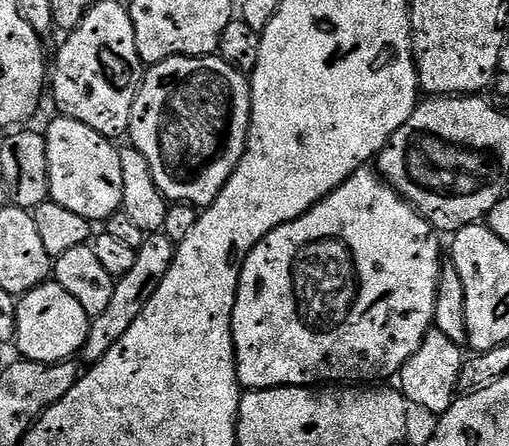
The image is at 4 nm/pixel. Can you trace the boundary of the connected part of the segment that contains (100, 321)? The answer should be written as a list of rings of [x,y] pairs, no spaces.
[[[162,234],[144,235],[141,246],[135,250],[135,261],[129,270],[129,274],[118,277],[115,281],[113,298],[109,298],[109,307],[94,317],[91,321],[91,329],[83,343],[81,360],[84,365],[90,366],[101,362],[117,342],[121,342],[122,336],[129,331],[129,326],[137,322],[137,317],[141,315],[141,310],[149,306],[149,298],[157,294],[157,286],[165,282],[165,274],[169,274],[169,266],[175,257],[176,241],[169,239]]]

